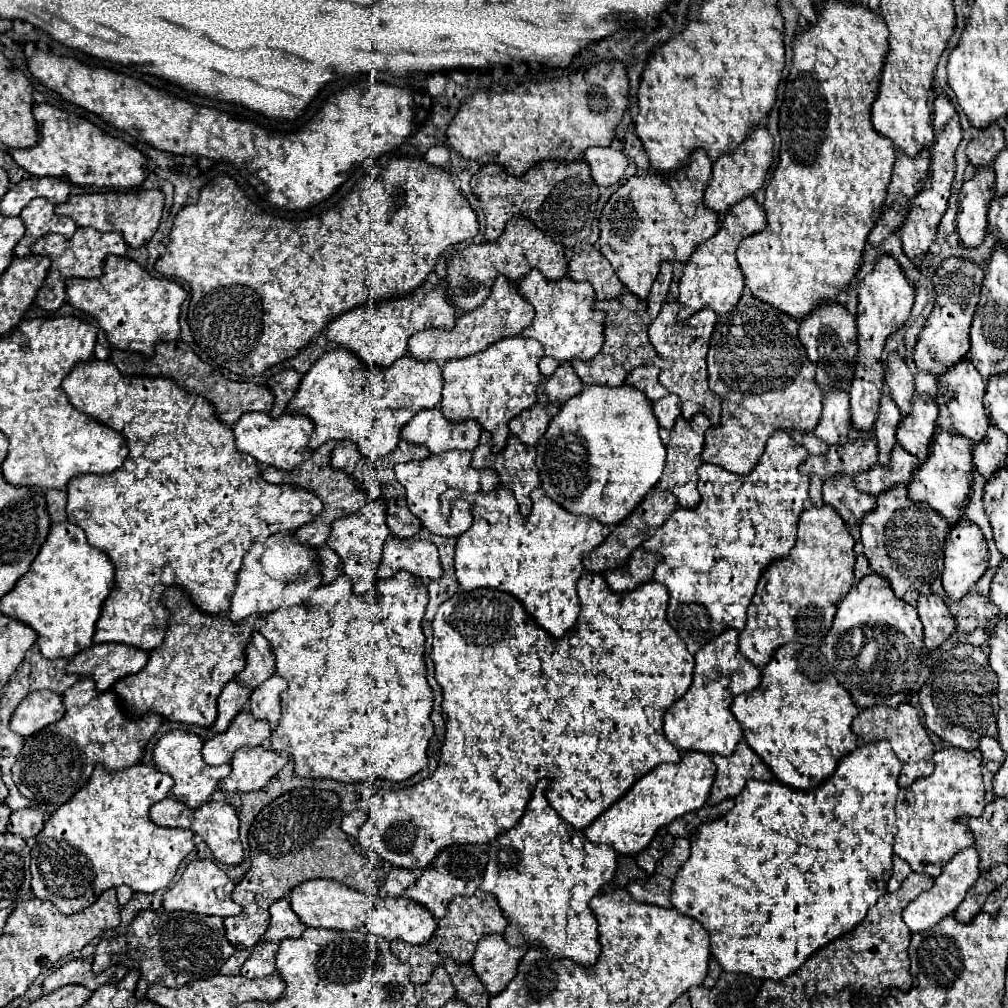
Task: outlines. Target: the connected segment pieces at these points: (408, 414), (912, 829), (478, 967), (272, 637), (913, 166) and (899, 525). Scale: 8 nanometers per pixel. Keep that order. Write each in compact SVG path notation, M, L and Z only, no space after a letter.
M339 347L323 353L317 363L303 375L291 409L313 421L309 449L321 447L325 441L353 441L367 457L383 457L391 453L403 425L423 409L435 409L441 401L441 369L437 363L423 363L413 357L401 357L387 369L371 369L357 355Z
M943 747L933 755L935 771L931 777L917 779L913 787L899 789L897 797L897 835L895 835L895 855L899 855L903 861L909 863L909 867L917 873L927 873L931 877L939 877L943 873L943 867L963 849L973 847L975 839L971 829L961 823L961 817L979 817L985 807L985 785L981 775L981 759L975 753L955 749L955 747Z
M485 935L485 939L481 939L475 947L471 967L485 985L487 993L493 997L517 975L517 965L525 953L527 947L505 945L503 935Z
M401 571L391 579L379 581L377 595L373 595L373 593L355 595L351 591L351 579L347 575L339 575L333 583L319 585L317 589L313 589L309 601L305 601L303 605L289 607L289 609L277 609L265 617L265 625L259 631L273 647L275 673L281 675L289 683L289 687L281 693L283 715L271 735L271 749L275 753L291 755L291 759L295 763L295 773L299 777L333 779L339 783L365 783L365 781L375 781L375 779L405 781L427 767L427 745L429 745L429 739L433 737L433 723L429 719L429 713L433 707L433 691L425 679L427 669L425 669L425 661L423 661L425 635L421 631L421 621L423 621L425 605L427 605L427 587L413 573Z
M923 149L917 157L899 155L893 167L893 179L889 185L889 193L885 199L885 205L891 207L895 199L903 193L907 199L913 199L921 191L921 183L925 183L925 177L929 173L929 151Z
M905 485L881 493L877 497L877 509L861 523L863 553L869 559L871 569L889 581L899 599L903 599L907 591L917 591L919 585L933 583L941 577L947 535L949 527L945 525L945 519L925 503L911 501L905 493Z

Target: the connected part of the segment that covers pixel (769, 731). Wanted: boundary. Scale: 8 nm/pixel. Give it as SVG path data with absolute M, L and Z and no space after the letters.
M789 643L777 649L775 657L763 669L759 687L735 697L731 711L741 723L749 747L765 761L765 765L769 765L779 781L793 789L817 787L833 773L837 761L841 761L841 757L857 747L857 735L851 731L851 721L857 717L859 709L855 707L847 689L841 687L835 675L827 669L825 655L813 645L809 647L801 643Z

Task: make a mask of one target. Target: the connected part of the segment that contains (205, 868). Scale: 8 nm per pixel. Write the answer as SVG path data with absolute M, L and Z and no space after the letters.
M211 859L191 861L187 865L185 873L181 875L181 879L177 881L177 885L173 885L165 893L163 907L165 907L165 911L189 911L189 913L201 913L201 915L219 915L219 917L239 915L243 909L241 909L241 905L233 903L233 899L225 893L227 883L229 883L229 877L225 875L225 871L221 871L217 867L215 861L211 861Z

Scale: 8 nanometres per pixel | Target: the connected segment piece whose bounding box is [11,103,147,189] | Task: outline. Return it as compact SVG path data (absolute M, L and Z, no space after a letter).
M35 105L33 115L39 127L39 143L33 149L13 149L11 157L33 177L57 177L81 187L135 189L147 179L147 159L141 151L111 137L83 117L69 115L53 105Z

